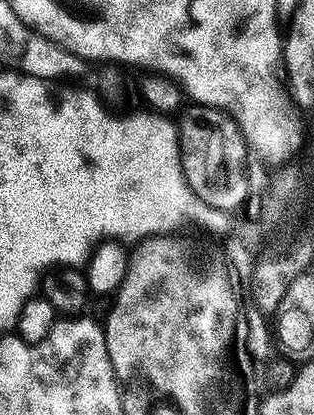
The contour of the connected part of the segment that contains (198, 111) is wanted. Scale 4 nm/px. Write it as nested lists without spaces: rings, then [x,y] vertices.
[[[189,104],[185,111],[180,111],[181,119],[176,119],[176,136],[179,139],[181,171],[187,184],[199,200],[211,208],[236,211],[235,208],[245,198],[245,182],[241,178],[229,178],[225,171],[225,150],[238,141],[236,127],[226,115],[214,112],[208,106]]]

